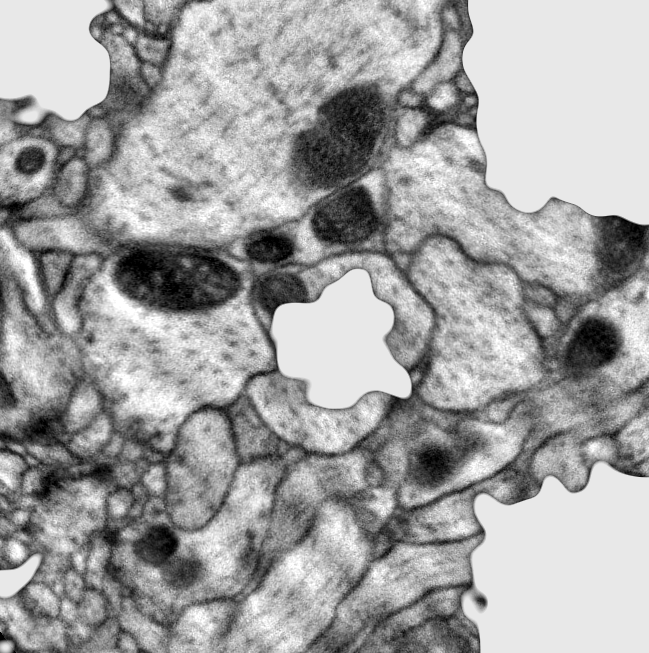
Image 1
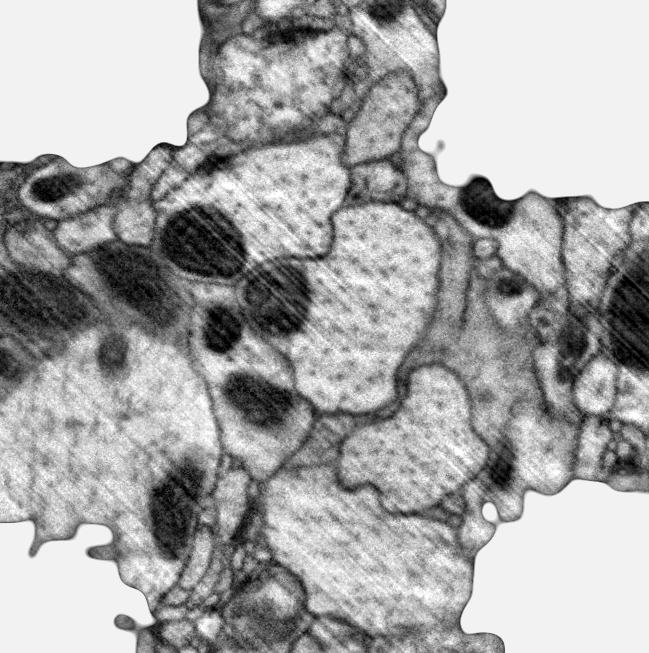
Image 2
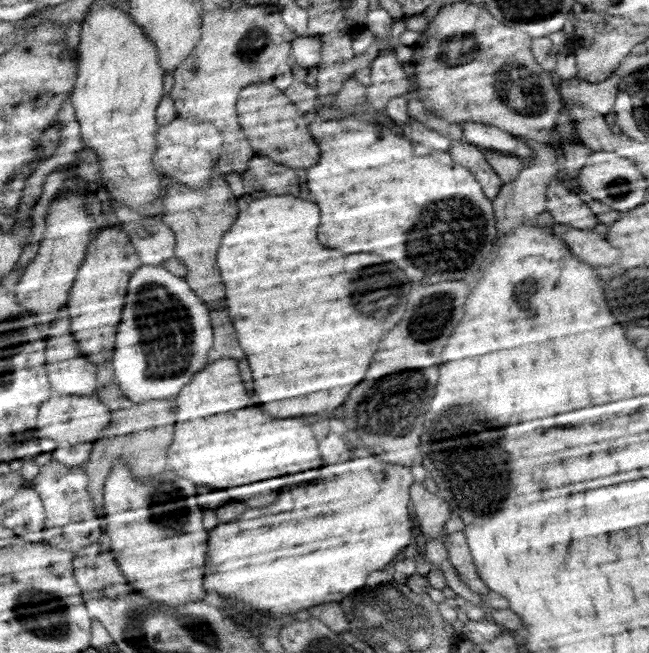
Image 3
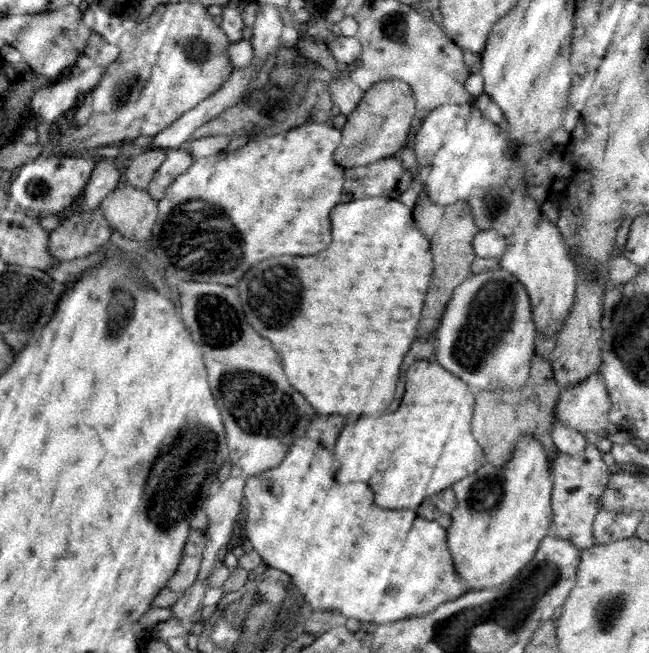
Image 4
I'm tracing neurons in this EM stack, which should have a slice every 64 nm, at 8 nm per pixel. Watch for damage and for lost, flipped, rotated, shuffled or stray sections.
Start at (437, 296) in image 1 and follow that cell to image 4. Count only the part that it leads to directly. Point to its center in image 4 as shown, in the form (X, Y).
(425, 446)

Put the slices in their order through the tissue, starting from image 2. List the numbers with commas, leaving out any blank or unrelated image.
2, 4, 3, 1

